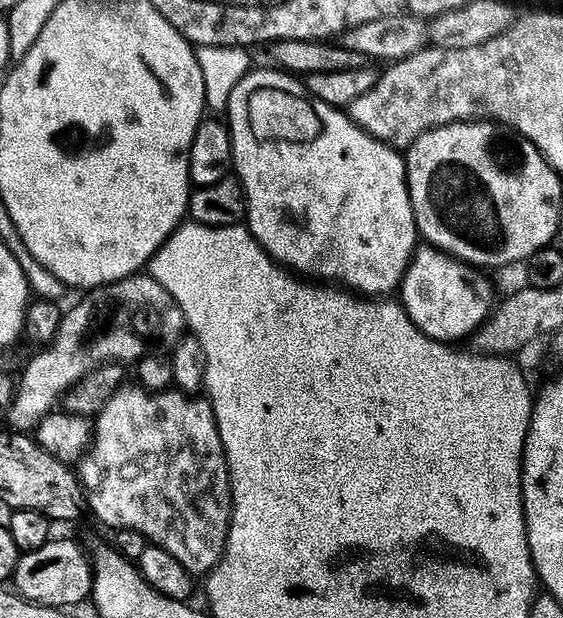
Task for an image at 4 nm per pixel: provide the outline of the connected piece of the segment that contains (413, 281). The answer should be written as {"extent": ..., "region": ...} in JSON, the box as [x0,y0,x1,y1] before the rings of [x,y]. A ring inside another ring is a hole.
{"extent":[398,246,494,342],"region":[[[431,246],[417,247],[412,254],[412,261],[406,266],[404,276],[400,280],[398,289],[398,302],[406,310],[410,322],[422,330],[431,340],[443,340],[445,342],[460,342],[463,338],[471,337],[472,333],[480,327],[481,323],[488,319],[488,313],[494,307],[492,300],[492,288],[488,280],[473,265],[465,264],[463,260],[457,260],[454,256],[447,256]]]}

